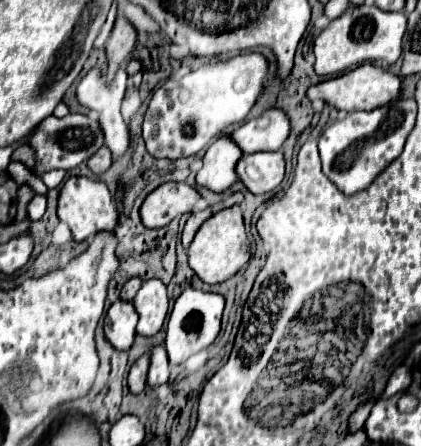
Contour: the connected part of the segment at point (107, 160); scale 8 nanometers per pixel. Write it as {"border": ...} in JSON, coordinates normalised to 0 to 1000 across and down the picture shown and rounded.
{"border":[[[242,327],[228,345],[219,345],[219,350],[209,354],[209,377],[214,377],[228,395],[247,390],[261,372],[266,372],[266,350],[261,350],[261,336],[257,336],[252,327]]]}

